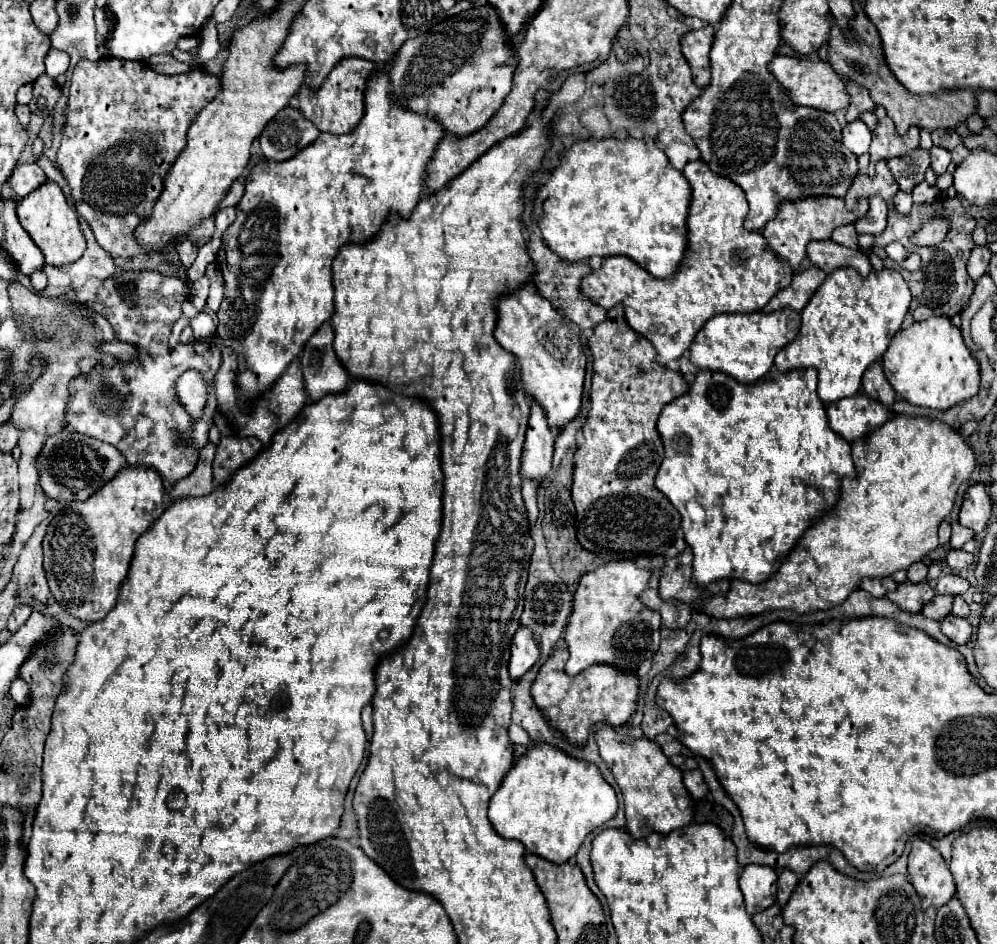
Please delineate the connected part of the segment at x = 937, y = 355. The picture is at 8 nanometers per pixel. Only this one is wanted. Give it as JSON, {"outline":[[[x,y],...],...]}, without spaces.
{"outline":[[[932,316],[928,320],[914,322],[906,330],[900,330],[892,338],[888,350],[882,356],[882,368],[884,368],[884,374],[886,374],[888,382],[892,384],[892,388],[904,400],[908,400],[910,404],[916,404],[916,406],[946,410],[946,408],[952,408],[952,406],[972,398],[980,388],[980,362],[972,356],[972,352],[964,344],[960,328],[956,328],[948,316]]]}

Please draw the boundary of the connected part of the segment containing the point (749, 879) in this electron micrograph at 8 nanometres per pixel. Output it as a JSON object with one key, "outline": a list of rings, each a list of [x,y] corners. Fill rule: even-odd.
{"outline":[[[746,866],[740,876],[740,890],[744,894],[746,912],[756,914],[776,902],[778,874],[770,866]]]}

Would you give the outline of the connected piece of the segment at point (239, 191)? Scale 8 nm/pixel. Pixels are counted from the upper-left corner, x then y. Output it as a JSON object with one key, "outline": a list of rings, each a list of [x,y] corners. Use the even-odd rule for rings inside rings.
{"outline":[[[234,182],[232,188],[230,188],[230,192],[228,192],[228,196],[222,200],[220,206],[222,206],[222,208],[224,208],[224,206],[236,206],[236,204],[240,202],[242,194],[244,194],[244,184],[242,184],[242,182]]]}

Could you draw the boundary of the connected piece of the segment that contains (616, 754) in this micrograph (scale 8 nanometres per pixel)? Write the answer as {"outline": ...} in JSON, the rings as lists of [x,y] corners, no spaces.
{"outline":[[[604,724],[596,732],[596,744],[600,748],[600,756],[612,768],[614,778],[622,790],[626,804],[626,830],[634,838],[644,838],[650,832],[670,834],[672,830],[690,824],[692,796],[682,782],[682,770],[670,764],[654,740],[646,736],[630,738],[626,734],[618,734],[610,724]]]}

